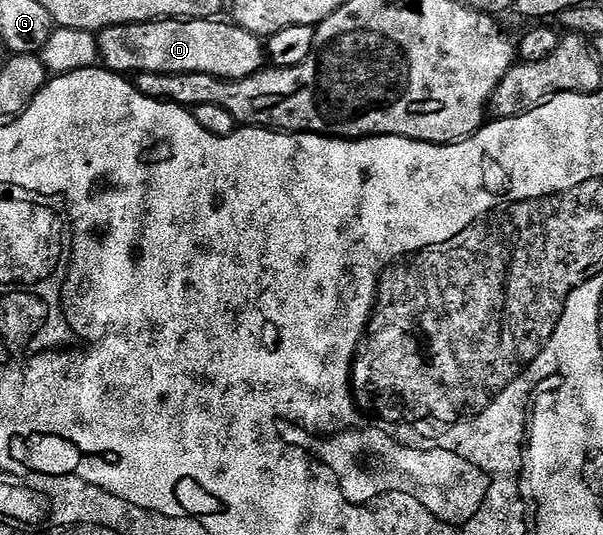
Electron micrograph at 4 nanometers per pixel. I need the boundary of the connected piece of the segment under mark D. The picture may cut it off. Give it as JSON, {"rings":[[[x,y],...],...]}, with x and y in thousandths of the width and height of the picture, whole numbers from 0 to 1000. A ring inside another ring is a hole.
{"rings":[[[255,36],[250,43],[214,43],[212,47],[186,47],[179,54],[161,60],[163,77],[163,108],[166,112],[167,123],[174,125],[179,133],[194,133],[197,136],[272,136],[274,140],[290,140],[292,136],[338,136],[340,140],[355,140],[360,148],[403,148],[413,140],[421,140],[425,135],[436,131],[438,120],[443,116],[441,99],[438,93],[438,80],[433,71],[418,62],[411,62],[405,54],[390,50],[386,41],[375,39],[375,43],[362,43],[368,39],[357,39],[355,36]]]}

